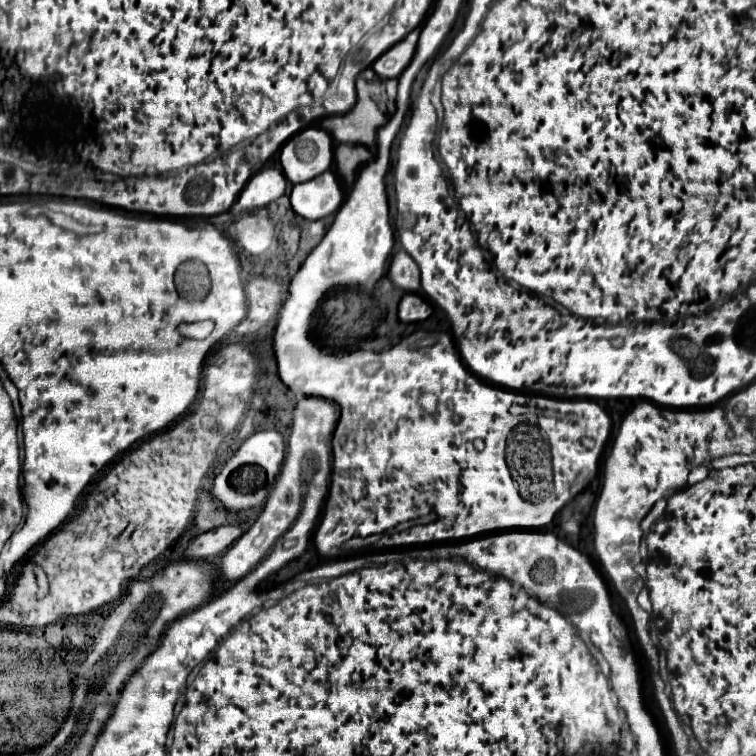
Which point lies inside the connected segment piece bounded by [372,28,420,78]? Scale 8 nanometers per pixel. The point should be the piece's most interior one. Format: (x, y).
(391, 64)

